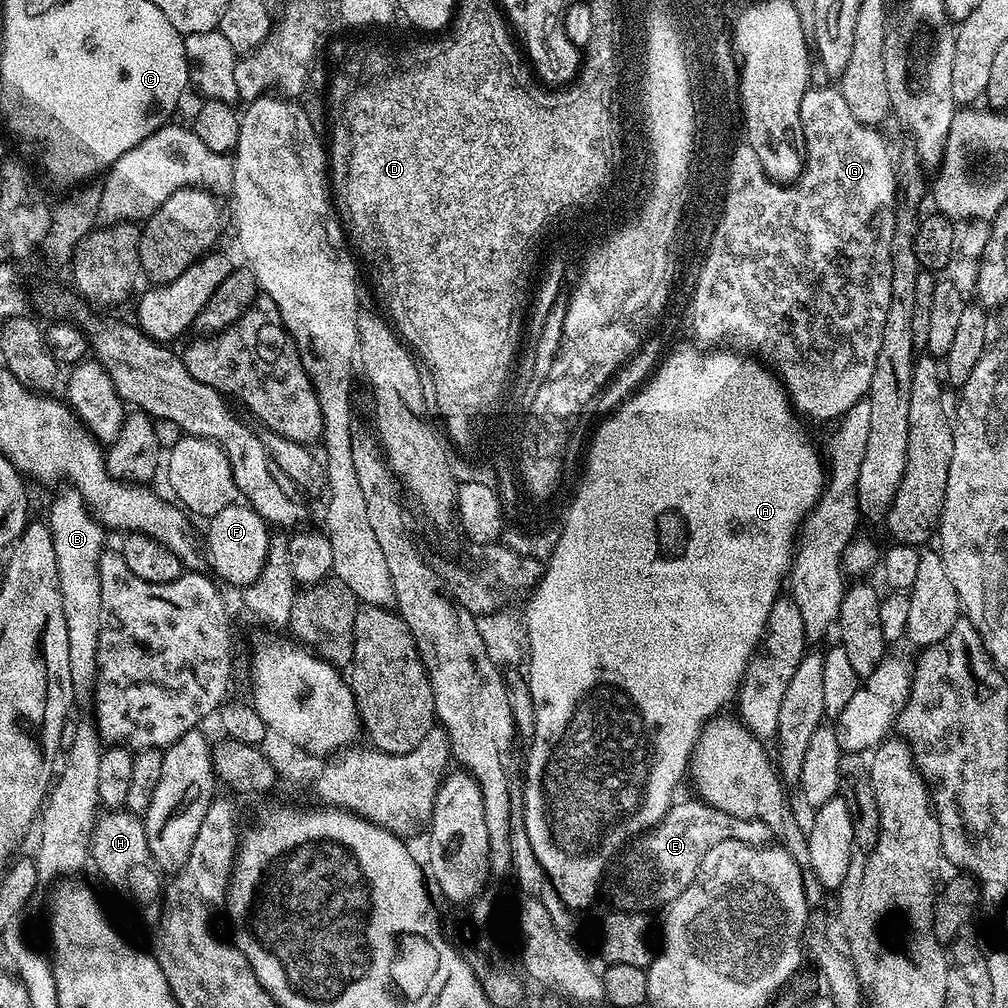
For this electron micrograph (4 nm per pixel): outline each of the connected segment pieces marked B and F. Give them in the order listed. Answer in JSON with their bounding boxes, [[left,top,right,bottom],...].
[[46,490,106,689],[207,502,270,590]]

